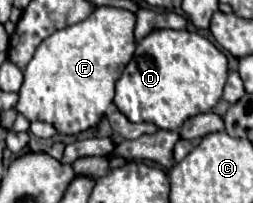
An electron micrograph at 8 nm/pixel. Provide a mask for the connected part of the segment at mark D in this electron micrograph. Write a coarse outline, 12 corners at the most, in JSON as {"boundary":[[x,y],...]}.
{"boundary":[[154,29],[116,81],[134,123],[178,131],[220,101],[226,55]]}

